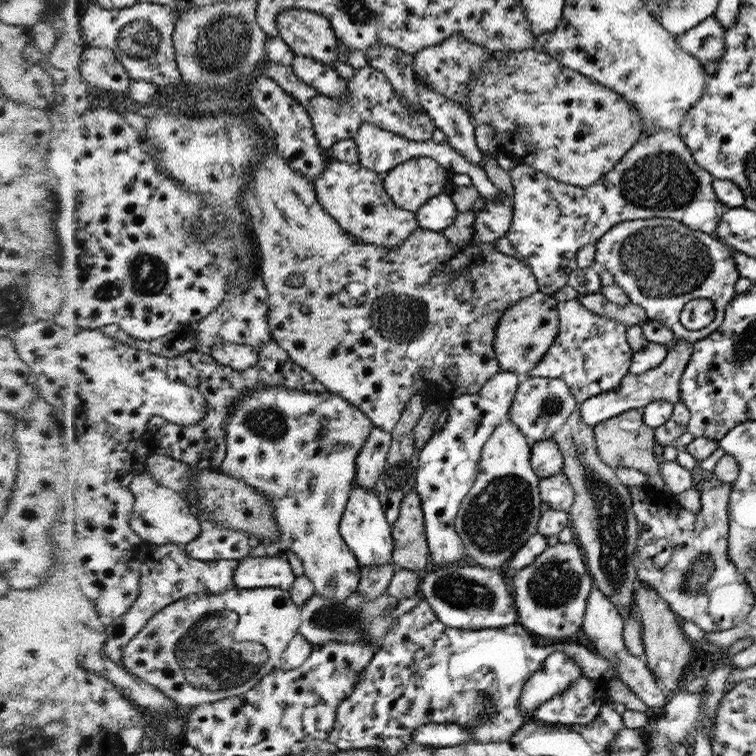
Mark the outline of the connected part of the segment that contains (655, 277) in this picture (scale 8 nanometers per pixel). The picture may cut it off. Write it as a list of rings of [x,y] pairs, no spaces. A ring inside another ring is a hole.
[[[665,218],[629,220],[612,227],[595,243],[596,266],[602,266],[612,274],[616,283],[634,304],[640,305],[648,319],[661,320],[672,330],[676,340],[684,339],[693,344],[713,334],[724,323],[725,308],[738,294],[734,289],[741,277],[732,249],[722,240],[700,230],[689,229],[681,221]],[[707,298],[713,302],[715,319],[702,330],[687,330],[680,322],[680,313],[689,300]]]

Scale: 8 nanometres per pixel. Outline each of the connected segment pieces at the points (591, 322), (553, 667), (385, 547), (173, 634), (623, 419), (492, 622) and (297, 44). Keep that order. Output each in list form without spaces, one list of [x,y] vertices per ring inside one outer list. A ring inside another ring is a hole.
[[[578,298],[560,301],[557,311],[560,313],[558,340],[553,340],[554,348],[549,348],[546,356],[537,362],[538,368],[534,368],[534,372],[528,371],[526,376],[562,379],[569,385],[578,405],[601,392],[617,389],[629,373],[633,355],[627,341],[628,328],[620,322],[594,314],[584,308]]]
[[[564,651],[552,652],[542,668],[525,684],[520,698],[521,710],[531,715],[547,700],[570,688],[580,677],[582,672],[576,660],[568,658]]]
[[[354,485],[345,514],[341,519],[340,534],[345,544],[352,550],[354,557],[358,558],[360,567],[382,567],[382,565],[392,564],[394,552],[392,526],[386,520],[384,509],[376,493],[371,490]]]
[[[273,587],[252,589],[233,588],[220,594],[196,594],[190,596],[190,598],[180,600],[178,603],[172,604],[162,612],[159,612],[152,620],[149,620],[145,629],[140,632],[138,636],[135,636],[129,646],[125,648],[125,659],[122,661],[122,664],[124,664],[132,674],[162,689],[162,692],[165,692],[170,698],[173,698],[182,708],[189,709],[202,704],[212,704],[219,700],[244,695],[252,691],[266,676],[280,669],[283,655],[290,646],[290,643],[293,642],[294,637],[301,632],[302,623],[303,608],[296,605],[292,594],[290,594],[290,590]]]
[[[632,409],[618,416],[604,420],[593,428],[597,441],[597,452],[606,464],[617,468],[636,468],[643,472],[649,481],[649,485],[656,491],[672,494],[668,485],[664,482],[661,472],[658,472],[658,464],[654,460],[654,435],[655,432],[643,421],[642,410]]]
[[[470,564],[468,566],[432,567],[422,574],[419,596],[428,602],[438,620],[450,628],[478,630],[506,627],[519,620],[514,598],[506,590],[502,576],[493,570]]]
[[[287,8],[279,16],[281,24],[281,37],[290,44],[298,56],[312,57],[314,60],[332,66],[338,61],[338,40],[334,36],[334,28],[328,17],[322,16],[310,9]]]

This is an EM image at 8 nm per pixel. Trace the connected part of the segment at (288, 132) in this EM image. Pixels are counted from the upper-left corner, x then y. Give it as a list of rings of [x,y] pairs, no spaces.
[[[262,73],[257,74],[256,79],[252,79],[252,82],[248,82],[248,88],[254,105],[266,116],[268,123],[278,134],[276,144],[283,155],[289,158],[291,165],[298,169],[300,174],[304,174],[304,176],[310,177],[312,182],[316,182],[326,164],[322,155],[323,150],[319,147],[318,139],[315,137],[314,123],[310,112],[294,95],[279,86],[276,80],[272,80]]]

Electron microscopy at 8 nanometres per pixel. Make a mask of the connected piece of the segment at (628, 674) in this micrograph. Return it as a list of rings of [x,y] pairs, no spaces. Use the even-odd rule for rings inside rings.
[[[598,588],[590,592],[588,607],[585,610],[583,623],[583,636],[587,642],[591,644],[593,650],[602,655],[614,668],[614,680],[622,680],[627,684],[639,697],[642,702],[645,702],[652,708],[664,708],[669,701],[666,693],[657,685],[652,672],[647,666],[636,656],[632,656],[625,647],[623,639],[623,617],[620,615],[616,606],[610,600],[604,597],[604,593]]]

